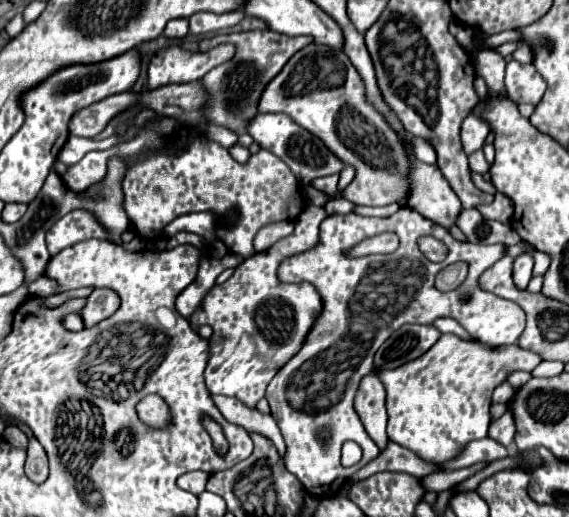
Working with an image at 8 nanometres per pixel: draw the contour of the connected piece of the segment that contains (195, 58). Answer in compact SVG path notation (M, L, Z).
M223 44L209 52L187 52L179 46L165 48L157 52L149 64L149 88L199 80L205 72L227 62L233 54L233 44Z

